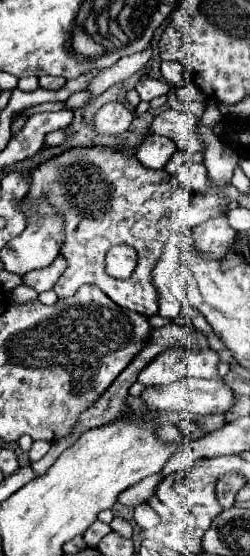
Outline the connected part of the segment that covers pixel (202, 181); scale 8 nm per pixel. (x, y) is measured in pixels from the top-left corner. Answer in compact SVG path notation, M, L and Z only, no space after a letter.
M186 162L182 164L182 168L176 174L178 182L186 188L190 188L192 192L204 192L206 188L212 186L210 178L208 178L208 170L204 164L194 164L194 162Z

